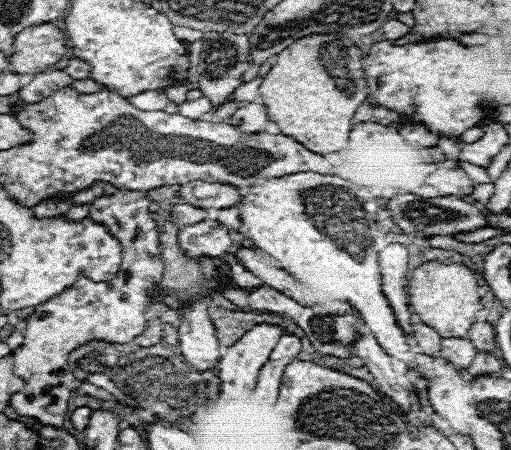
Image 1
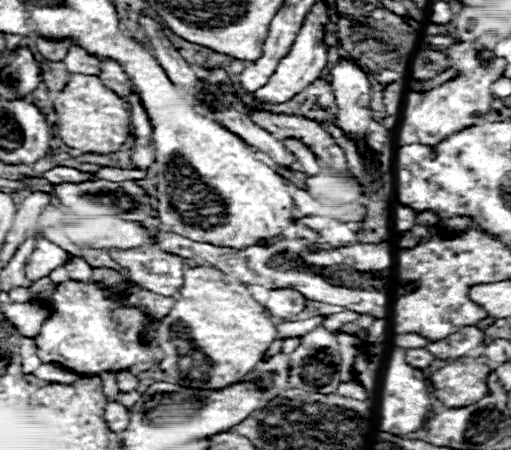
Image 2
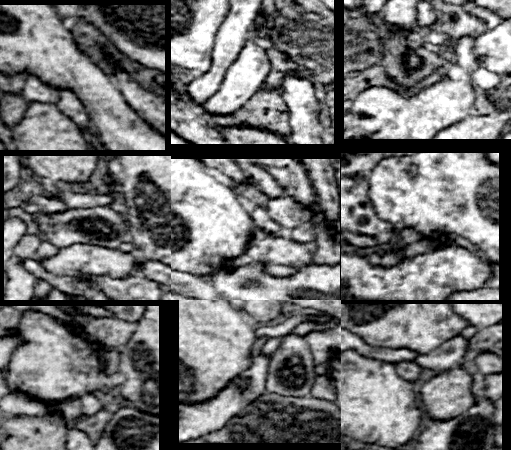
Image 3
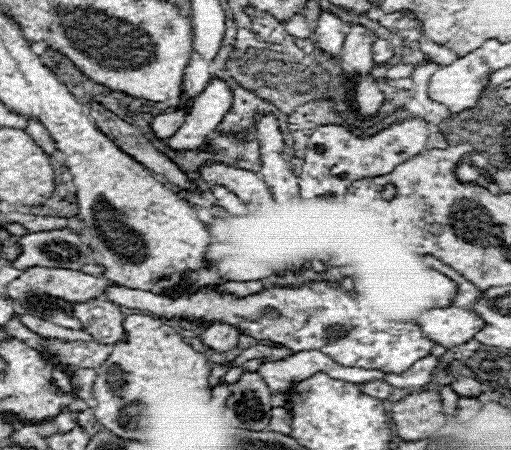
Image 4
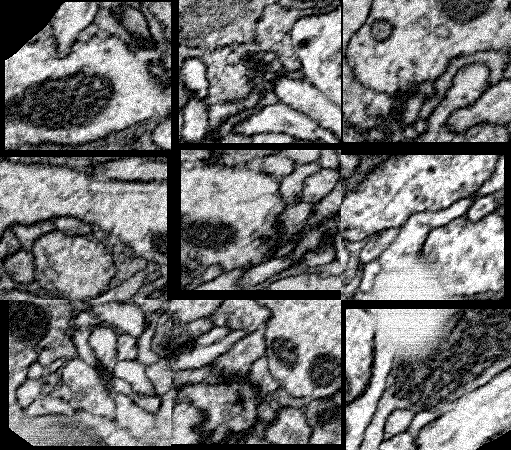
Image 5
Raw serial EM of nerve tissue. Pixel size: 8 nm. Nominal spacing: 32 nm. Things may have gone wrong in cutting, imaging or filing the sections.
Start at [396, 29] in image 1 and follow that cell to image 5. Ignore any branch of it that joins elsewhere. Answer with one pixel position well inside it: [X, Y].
[266, 411]

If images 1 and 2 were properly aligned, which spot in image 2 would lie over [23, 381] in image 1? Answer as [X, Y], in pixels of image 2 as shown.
[500, 50]

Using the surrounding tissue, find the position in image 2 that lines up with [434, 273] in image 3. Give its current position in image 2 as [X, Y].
[451, 262]

